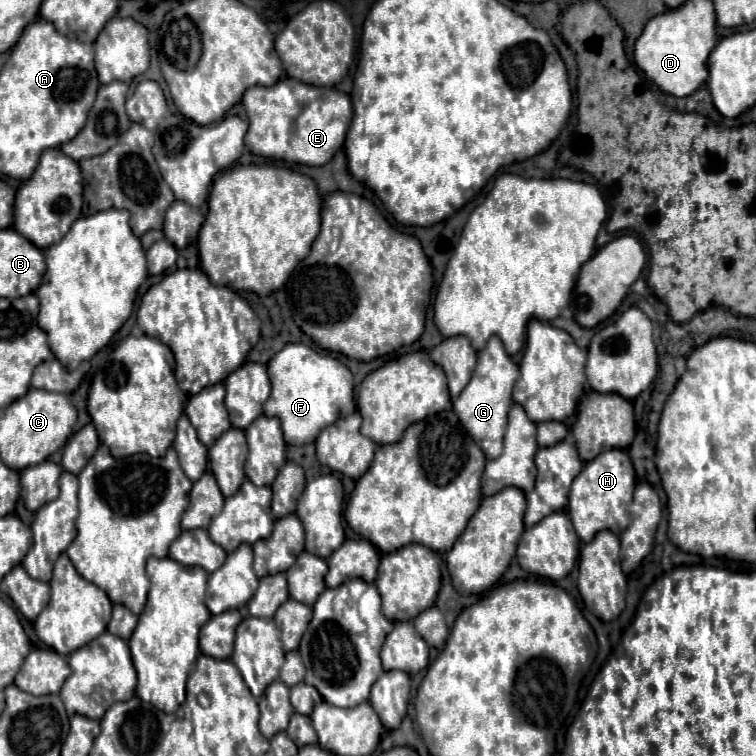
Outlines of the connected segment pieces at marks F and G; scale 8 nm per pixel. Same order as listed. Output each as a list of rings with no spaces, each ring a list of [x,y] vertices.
[[[286,344],[267,364],[272,382],[270,402],[264,406],[264,414],[276,416],[282,422],[286,444],[314,442],[318,430],[338,418],[338,414],[352,414],[354,404],[354,378],[352,372],[328,353],[321,353],[304,344]]]
[[[490,338],[484,350],[478,352],[478,366],[454,402],[454,412],[458,414],[460,422],[464,424],[466,432],[482,446],[486,458],[496,458],[502,452],[502,434],[506,430],[506,418],[508,410],[512,406],[512,390],[520,376],[518,366],[512,362],[512,358],[506,354],[500,338]]]

